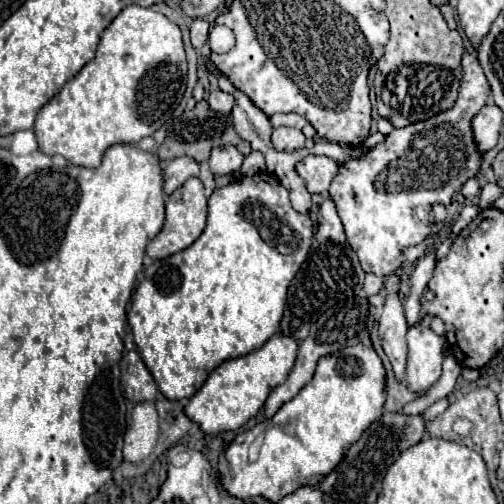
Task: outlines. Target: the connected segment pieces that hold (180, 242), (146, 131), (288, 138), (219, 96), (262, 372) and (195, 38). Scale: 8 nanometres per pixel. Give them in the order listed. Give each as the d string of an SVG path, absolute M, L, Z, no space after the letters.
M192 176L188 178L180 188L176 188L176 192L172 192L166 200L166 220L162 230L158 232L156 238L150 240L146 254L154 260L172 256L184 248L188 248L204 230L206 226L206 196L204 196L204 186L200 182L200 178Z
M126 6L102 32L96 58L88 62L66 86L38 112L34 134L44 154L62 154L72 164L96 168L102 162L104 150L114 144L136 144L152 136L170 116L186 90L186 54L180 28L164 14L152 8Z
M276 128L272 132L272 146L276 150L286 150L286 152L294 152L304 148L304 134L296 128Z
M212 90L212 92L208 92L206 100L208 100L208 106L210 106L214 112L222 112L222 114L230 114L230 110L232 110L232 106L234 106L232 94L226 94L226 92L222 92L222 90Z
M274 334L262 348L246 356L222 362L208 376L204 386L190 398L188 406L184 408L184 414L192 422L196 422L206 434L220 434L242 428L250 418L258 414L268 394L286 380L288 372L296 362L296 354L298 354L298 342L294 338Z
M196 18L194 24L190 26L190 40L196 50L200 50L208 42L208 30L210 30L210 24L202 18Z

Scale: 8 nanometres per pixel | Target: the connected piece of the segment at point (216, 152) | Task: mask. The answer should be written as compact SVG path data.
M226 144L220 148L214 148L210 154L210 170L216 176L224 176L224 174L234 174L240 166L242 166L244 156L236 150L236 146Z

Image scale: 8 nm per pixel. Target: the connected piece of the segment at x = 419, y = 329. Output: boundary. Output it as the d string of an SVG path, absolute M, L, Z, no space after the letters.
M426 314L422 320L418 320L414 326L408 328L408 368L406 368L406 384L412 392L424 392L428 390L442 374L442 360L440 358L440 342L444 346L444 338L440 338L438 334L434 334L430 330L430 320L432 314Z

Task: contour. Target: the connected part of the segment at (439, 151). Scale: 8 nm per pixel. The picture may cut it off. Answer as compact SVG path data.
M464 52L462 60L462 78L460 78L460 92L456 104L448 108L448 112L440 112L440 116L432 116L428 120L394 128L390 134L384 136L384 142L376 144L374 148L366 150L362 158L346 160L336 178L328 188L328 196L334 200L338 216L346 230L346 240L352 250L358 254L364 272L372 272L376 276L390 276L394 274L404 262L404 250L408 246L420 244L432 230L434 216L432 206L434 202L442 202L448 206L454 194L462 188L462 184L474 178L482 166L484 154L476 148L476 140L472 136L472 116L480 112L480 108L490 100L490 84L484 76L476 54Z

